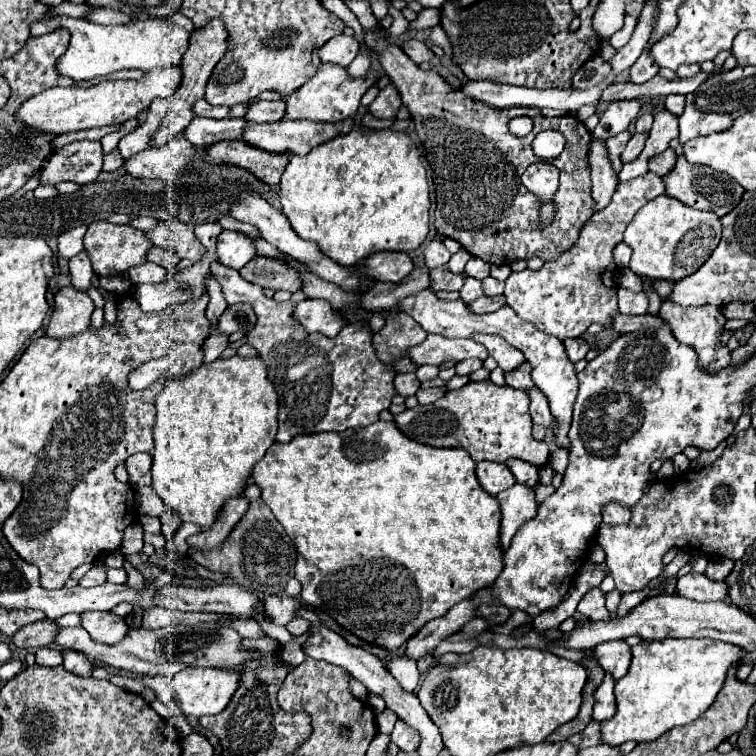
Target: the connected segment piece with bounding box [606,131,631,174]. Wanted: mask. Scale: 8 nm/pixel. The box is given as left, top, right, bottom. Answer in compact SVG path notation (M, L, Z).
M624 131L606 140L608 156L617 174L620 172L623 166L623 163L620 159L621 152L623 152L625 149L626 144L630 138L630 133L628 131Z

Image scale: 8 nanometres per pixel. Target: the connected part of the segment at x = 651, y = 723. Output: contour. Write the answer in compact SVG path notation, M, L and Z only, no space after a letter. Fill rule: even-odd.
M668 639L668 641L642 641L632 647L632 665L628 673L616 683L616 705L618 711L612 719L602 723L602 741L608 745L622 745L626 741L654 741L662 733L670 731L672 727L686 725L696 721L716 699L718 691L726 681L726 673L732 665L740 665L746 651L728 645L722 641L696 641L696 639Z

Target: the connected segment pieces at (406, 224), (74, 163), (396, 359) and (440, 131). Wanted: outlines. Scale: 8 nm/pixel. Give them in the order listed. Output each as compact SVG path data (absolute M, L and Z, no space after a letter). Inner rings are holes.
M352 127L350 133L334 137L332 141L318 145L316 149L312 149L304 157L294 155L290 159L290 163L286 165L286 171L284 171L282 181L280 181L280 203L282 203L282 213L286 215L286 219L290 221L292 229L298 233L298 237L302 237L306 241L316 241L330 259L334 259L336 263L340 263L344 267L354 265L360 259L364 259L364 257L368 257L370 253L376 253L376 251L412 251L412 249L420 247L420 243L428 235L430 199L428 199L428 181L426 181L426 169L424 169L424 165L421 162L421 153L414 145L414 141L406 133L392 131L392 129L378 129L378 131L374 131L374 129Z
M76 141L56 151L40 175L40 185L58 185L72 181L78 185L92 183L102 171L100 141Z
M390 312L384 327L374 335L374 349L382 363L388 363L396 373L416 371L418 367L404 357L408 347L420 345L426 339L426 331L406 313Z
M382 27L364 31L364 43L378 55L386 75L400 91L402 103L408 107L416 133L424 143L438 201L434 225L442 237L458 241L470 255L492 265L506 265L532 257L550 261L576 243L594 207L588 169L588 143L592 141L592 133L588 129L584 131L580 119L574 115L546 119L540 109L532 107L494 109L482 101L472 101L464 97L464 93L452 91L438 73L422 71L400 47L388 41ZM520 115L534 121L534 129L526 137L516 137L508 131L510 119ZM542 129L554 129L566 137L564 151L550 161L560 169L560 187L554 195L556 213L550 225L540 223L540 197L530 193L520 181L528 165L542 161L532 151L532 141Z

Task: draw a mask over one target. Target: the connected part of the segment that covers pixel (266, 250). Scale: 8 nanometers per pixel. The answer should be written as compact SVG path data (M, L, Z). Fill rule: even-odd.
M254 239L256 243L256 249L258 249L258 255L264 255L264 257L280 257L280 251L276 251L266 239Z

